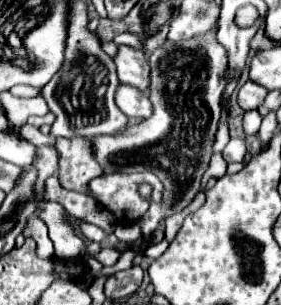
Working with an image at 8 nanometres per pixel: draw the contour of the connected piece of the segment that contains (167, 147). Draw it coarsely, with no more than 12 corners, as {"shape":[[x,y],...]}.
{"shape":[[215,33],[153,51],[155,113],[91,139],[103,173],[155,173],[143,233],[201,191],[225,89]]}

